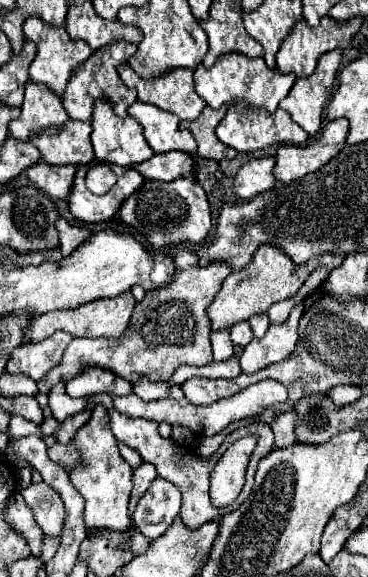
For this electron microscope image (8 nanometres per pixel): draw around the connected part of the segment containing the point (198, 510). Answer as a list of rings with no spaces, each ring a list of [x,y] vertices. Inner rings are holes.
[[[112,409],[112,411],[110,411],[110,425],[112,425],[112,433],[116,435],[118,441],[122,441],[122,443],[126,443],[128,447],[136,449],[136,451],[140,453],[140,457],[142,457],[146,463],[152,463],[152,465],[156,467],[156,471],[158,471],[158,475],[160,475],[162,479],[174,483],[174,485],[182,491],[180,517],[182,517],[182,521],[184,521],[190,529],[200,527],[200,525],[204,525],[204,523],[208,523],[208,521],[220,519],[222,515],[236,511],[236,509],[244,503],[244,499],[250,495],[250,491],[252,491],[252,489],[242,489],[240,497],[238,497],[232,505],[222,507],[222,509],[214,507],[214,505],[210,503],[210,497],[208,497],[208,475],[210,475],[210,469],[216,465],[216,459],[220,459],[222,453],[224,453],[234,441],[246,437],[246,427],[240,427],[240,429],[232,431],[212,457],[200,457],[200,455],[196,455],[194,451],[190,451],[190,449],[178,445],[176,441],[164,439],[164,437],[156,431],[156,423],[154,423],[154,421],[148,421],[148,419],[132,419],[132,417],[126,417],[126,415],[118,413],[116,409]]]

